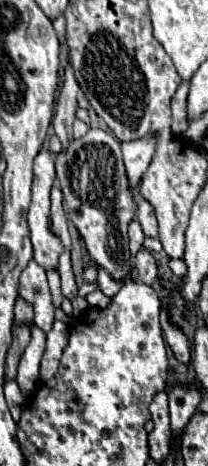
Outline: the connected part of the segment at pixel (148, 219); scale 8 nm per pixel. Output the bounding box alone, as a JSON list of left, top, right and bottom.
[137,198,157,238]

